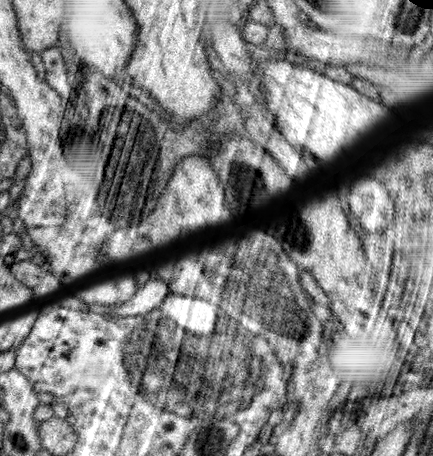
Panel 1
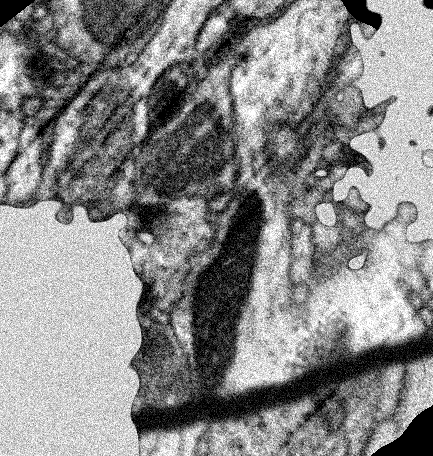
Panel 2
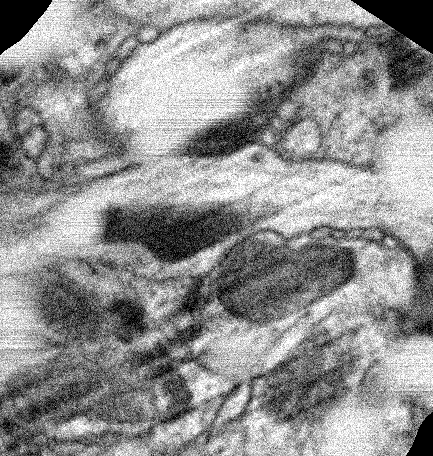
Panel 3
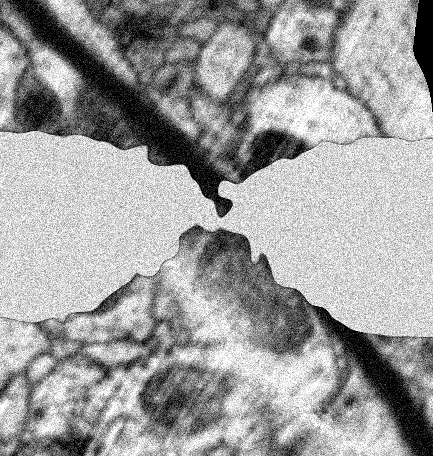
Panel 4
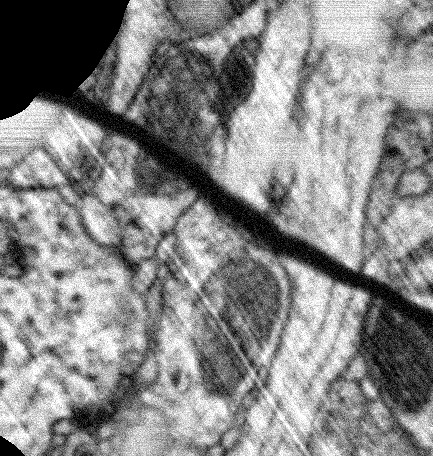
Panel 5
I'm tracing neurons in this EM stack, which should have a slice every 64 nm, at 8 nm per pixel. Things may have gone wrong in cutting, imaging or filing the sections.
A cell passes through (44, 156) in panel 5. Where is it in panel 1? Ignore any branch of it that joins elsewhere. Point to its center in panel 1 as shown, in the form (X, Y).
(20, 440)

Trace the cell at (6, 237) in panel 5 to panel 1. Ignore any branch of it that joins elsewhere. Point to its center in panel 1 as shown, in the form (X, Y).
(58, 436)

